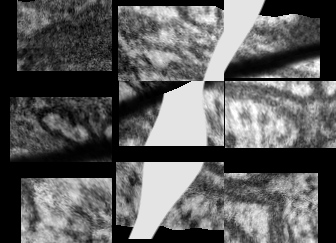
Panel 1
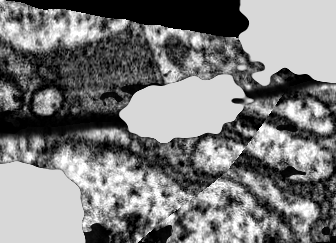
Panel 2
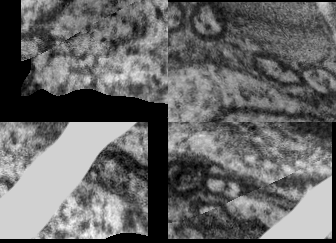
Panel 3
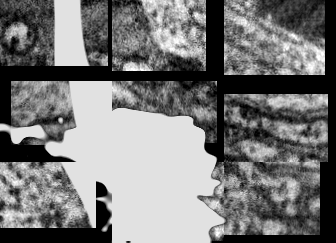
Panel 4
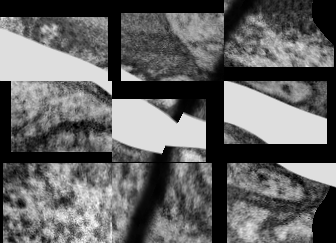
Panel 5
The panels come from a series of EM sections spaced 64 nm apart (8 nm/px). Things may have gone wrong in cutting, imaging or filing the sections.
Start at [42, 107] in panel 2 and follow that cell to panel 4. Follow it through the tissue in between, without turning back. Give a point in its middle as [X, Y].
[19, 36]

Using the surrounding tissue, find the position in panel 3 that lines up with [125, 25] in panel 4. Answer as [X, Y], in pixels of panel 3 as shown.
[308, 36]

